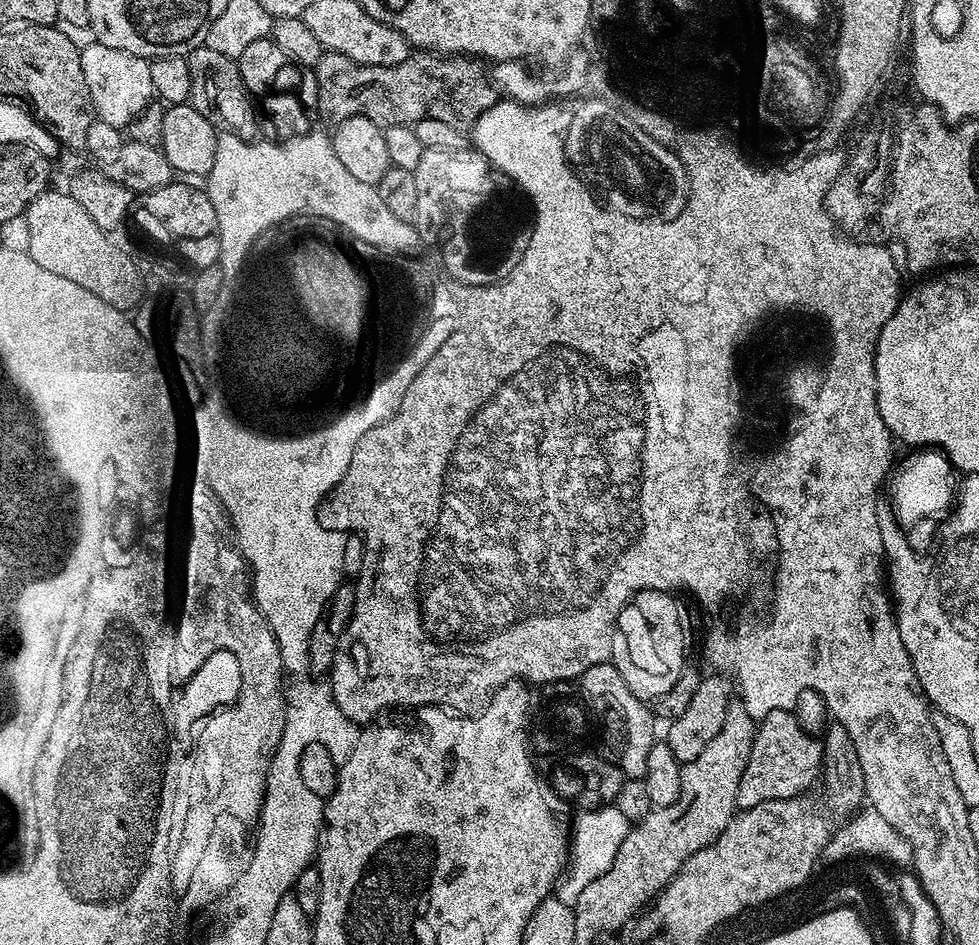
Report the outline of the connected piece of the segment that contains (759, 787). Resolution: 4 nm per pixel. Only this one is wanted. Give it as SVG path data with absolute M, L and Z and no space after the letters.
M787 708L774 710L759 721L756 737L750 750L750 762L742 770L742 782L738 782L737 809L762 806L762 802L789 800L807 793L812 783L819 781L824 766L823 746L804 729L804 724Z

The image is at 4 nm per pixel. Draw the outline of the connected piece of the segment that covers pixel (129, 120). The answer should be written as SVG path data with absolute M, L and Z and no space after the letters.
M98 42L82 50L80 57L97 119L112 128L127 129L153 99L150 62L143 56L134 55L133 52L118 50Z

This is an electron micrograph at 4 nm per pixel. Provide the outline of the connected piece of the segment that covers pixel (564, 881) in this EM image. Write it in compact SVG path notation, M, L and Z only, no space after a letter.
M615 806L589 808L579 813L581 816L570 824L570 859L568 867L554 889L555 899L564 904L575 905L582 890L594 882L594 878L602 878L606 870L614 862L614 854L618 854L618 846L622 846L622 838L626 838L630 823L626 815Z

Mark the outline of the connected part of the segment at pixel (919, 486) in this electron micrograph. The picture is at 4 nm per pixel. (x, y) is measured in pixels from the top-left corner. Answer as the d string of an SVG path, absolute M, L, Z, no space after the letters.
M931 446L909 452L912 453L901 464L899 461L895 465L890 476L892 512L896 516L896 523L905 530L911 530L915 524L920 524L923 520L932 520L940 515L943 517L953 507L954 497L958 492L957 469L953 468L951 460L943 452Z

